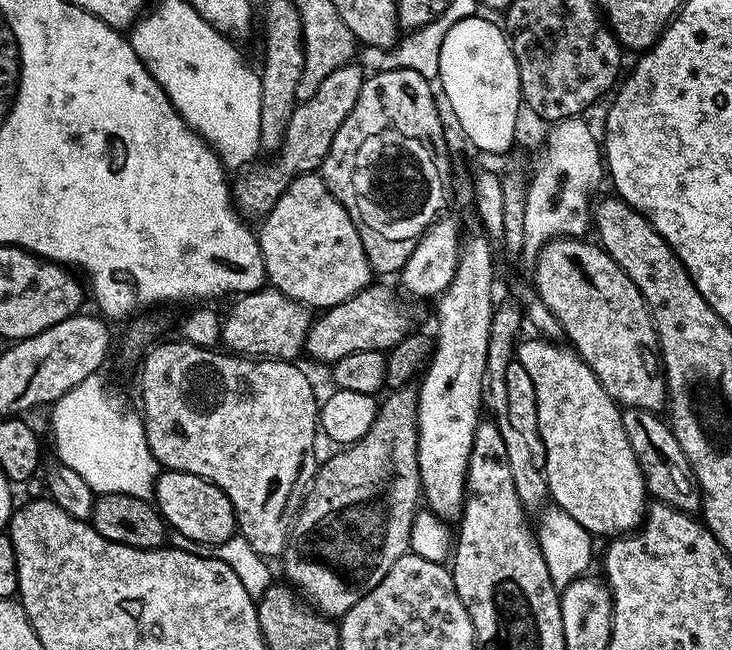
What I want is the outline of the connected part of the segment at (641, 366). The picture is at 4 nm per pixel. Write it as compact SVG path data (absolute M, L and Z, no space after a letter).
M584 238L549 241L534 265L534 291L561 324L567 343L590 366L617 405L659 413L666 404L666 385L662 360L657 355L652 313L630 277L603 248L586 241Z

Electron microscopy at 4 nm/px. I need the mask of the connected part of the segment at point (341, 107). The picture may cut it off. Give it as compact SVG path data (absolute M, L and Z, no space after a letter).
M346 63L338 70L334 70L334 74L330 74L330 78L326 78L326 82L322 82L322 86L314 90L309 100L297 103L294 118L290 118L290 126L286 130L282 146L279 152L275 153L276 164L257 163L243 173L245 176L237 184L235 181L234 204L245 217L267 216L295 176L315 173L323 165L326 154L334 142L334 134L338 134L338 126L342 126L346 118L350 118L350 110L354 110L354 102L358 102L358 94L362 94L365 79L359 63Z

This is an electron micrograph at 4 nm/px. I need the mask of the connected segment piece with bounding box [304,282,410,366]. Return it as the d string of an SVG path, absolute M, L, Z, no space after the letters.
M376 282L364 288L354 298L317 315L304 340L304 352L321 360L325 366L331 366L338 358L346 358L346 354L358 354L358 350L384 352L392 349L409 332L408 316L404 313L403 306L392 297L390 289L383 288Z

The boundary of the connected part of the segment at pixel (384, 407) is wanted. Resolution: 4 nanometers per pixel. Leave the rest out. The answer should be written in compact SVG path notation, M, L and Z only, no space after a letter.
M412 386L398 388L388 392L389 396L386 397L385 400L382 400L382 403L379 405L379 412L377 412L369 432L355 444L350 444L336 450L338 452L334 453L325 464L323 461L323 463L317 467L316 476L312 479L312 483L304 497L304 502L294 517L292 531L288 538L288 545L284 547L282 553L285 576L283 576L283 579L287 581L293 589L298 590L299 595L303 597L311 607L315 608L321 616L327 616L329 618L345 616L350 610L350 606L354 606L354 602L358 602L366 593L374 590L374 586L378 586L378 582L382 582L382 578L386 578L390 566L394 566L394 562L398 562L398 558L402 558L409 551L410 530L412 529L412 523L414 522L416 513L422 504L420 470L418 468L418 430L416 429L416 423L418 422L417 393L417 389Z

